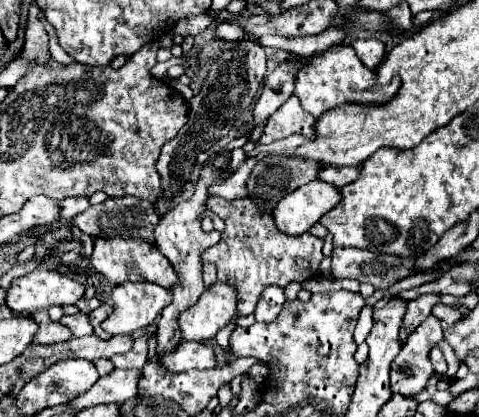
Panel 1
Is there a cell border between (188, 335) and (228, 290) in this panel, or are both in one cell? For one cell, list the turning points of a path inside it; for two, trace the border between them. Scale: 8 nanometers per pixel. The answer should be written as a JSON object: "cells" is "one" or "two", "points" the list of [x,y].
{"cells":"one","points":[[202,329],[214,310],[227,302]]}

